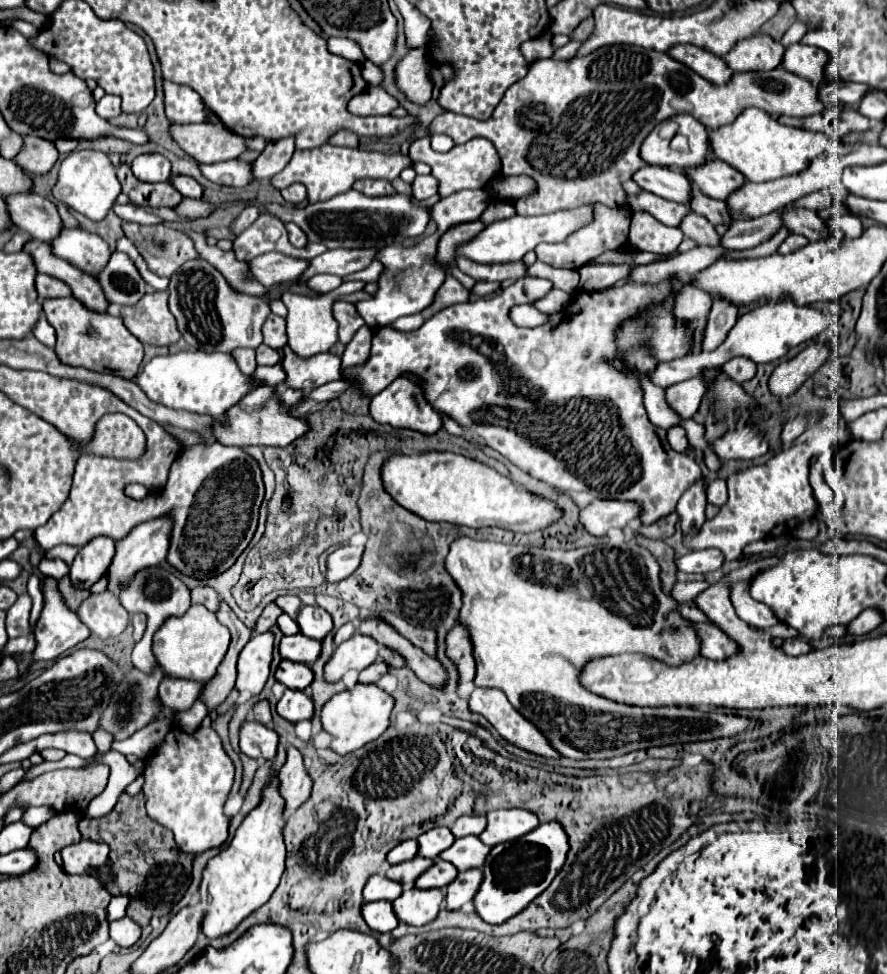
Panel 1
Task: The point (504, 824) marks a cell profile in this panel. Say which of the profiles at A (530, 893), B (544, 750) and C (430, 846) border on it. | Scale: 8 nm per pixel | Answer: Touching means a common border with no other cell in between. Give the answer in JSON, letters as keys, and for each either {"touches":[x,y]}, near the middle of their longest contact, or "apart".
{"A":{"touches":[516,838]},"B":"apart","C":"apart"}

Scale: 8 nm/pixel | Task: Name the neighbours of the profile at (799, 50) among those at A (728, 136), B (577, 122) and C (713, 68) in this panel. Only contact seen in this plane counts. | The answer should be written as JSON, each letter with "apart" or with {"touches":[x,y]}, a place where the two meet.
{"A":"apart","B":{"touches":[799,76]},"C":"apart"}

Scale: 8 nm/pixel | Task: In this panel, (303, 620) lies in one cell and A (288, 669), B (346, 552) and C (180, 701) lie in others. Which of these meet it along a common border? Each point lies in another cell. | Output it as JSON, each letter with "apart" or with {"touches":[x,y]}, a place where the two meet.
{"A":"apart","B":"apart","C":"apart"}

